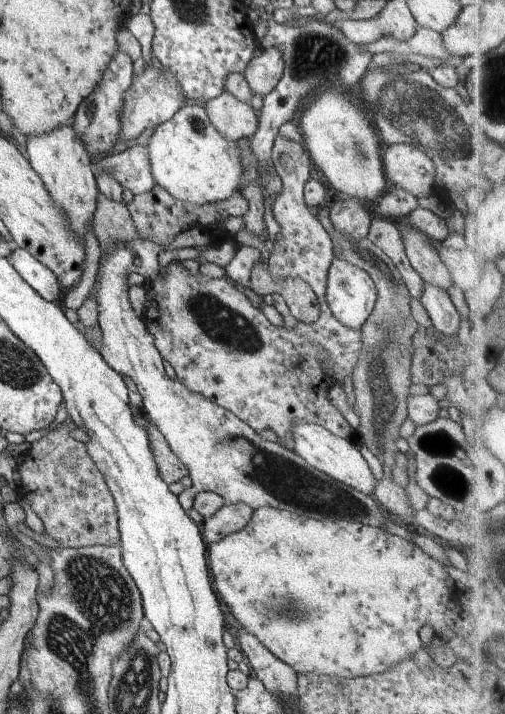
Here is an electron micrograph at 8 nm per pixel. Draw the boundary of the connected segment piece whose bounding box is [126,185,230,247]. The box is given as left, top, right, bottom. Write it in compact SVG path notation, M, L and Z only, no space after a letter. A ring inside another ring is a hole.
M155 185L153 190L140 195L134 195L134 200L127 206L131 220L140 239L151 241L154 245L168 247L176 236L190 228L197 227L204 233L209 233L219 241L225 237L212 230L224 223L230 214L217 209L214 205L191 205L173 198L164 188Z

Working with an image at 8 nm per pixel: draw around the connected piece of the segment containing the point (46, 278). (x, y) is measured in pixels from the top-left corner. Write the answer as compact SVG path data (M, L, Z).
M14 247L8 256L9 262L20 274L20 277L37 292L37 294L48 301L61 302L61 285L54 274L43 266L27 249Z

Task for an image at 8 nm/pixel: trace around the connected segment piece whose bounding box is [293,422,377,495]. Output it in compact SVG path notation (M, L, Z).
M298 422L293 427L293 438L295 441L295 454L306 460L306 463L349 488L366 495L374 494L377 479L362 454L360 454L356 440L339 438L319 425Z

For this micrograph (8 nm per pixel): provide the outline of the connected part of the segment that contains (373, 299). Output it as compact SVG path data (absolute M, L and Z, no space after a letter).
M335 258L327 275L327 302L334 317L349 328L360 329L373 314L377 301L377 289L369 274L345 259Z

